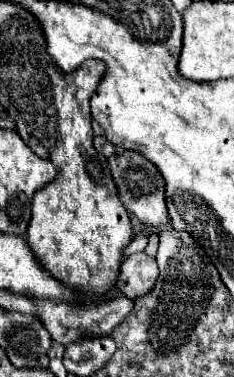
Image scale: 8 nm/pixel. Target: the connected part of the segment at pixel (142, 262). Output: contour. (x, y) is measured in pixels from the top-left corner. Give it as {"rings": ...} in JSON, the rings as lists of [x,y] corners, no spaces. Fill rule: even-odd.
{"rings":[[[133,253],[121,265],[117,289],[129,299],[143,297],[145,293],[153,291],[157,277],[159,277],[159,269],[155,259],[145,253]]]}

